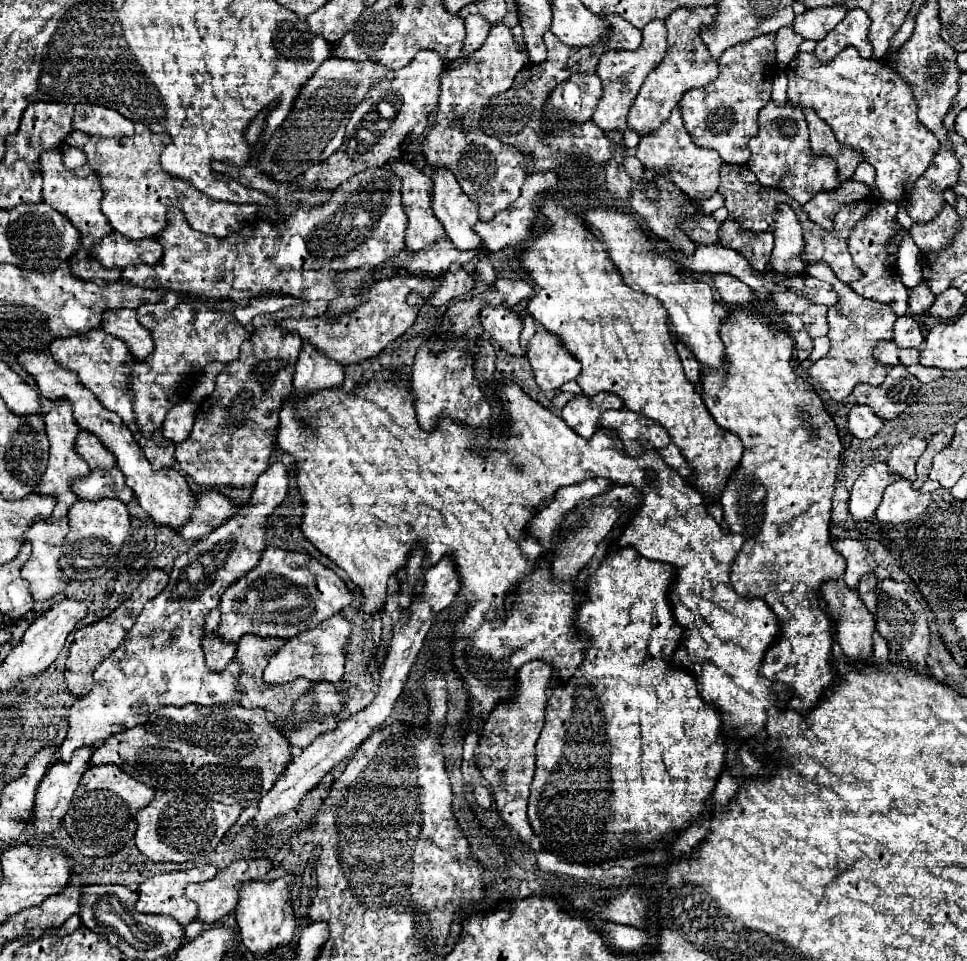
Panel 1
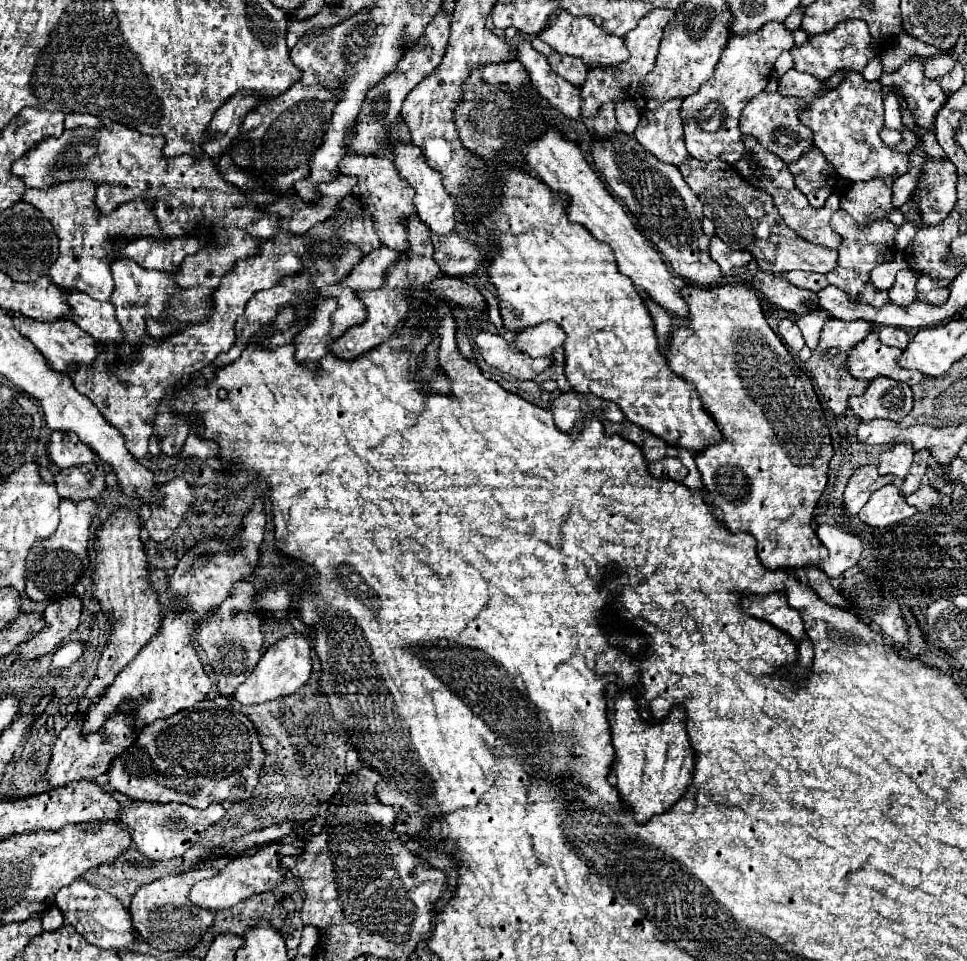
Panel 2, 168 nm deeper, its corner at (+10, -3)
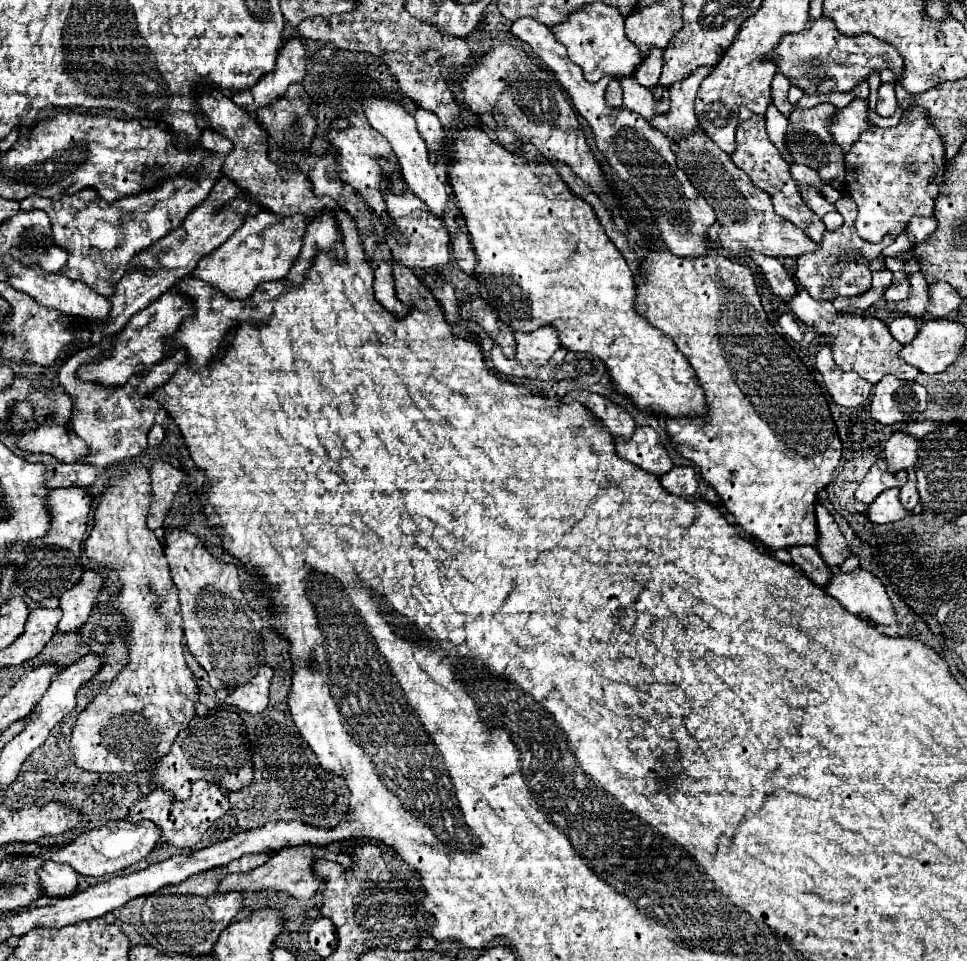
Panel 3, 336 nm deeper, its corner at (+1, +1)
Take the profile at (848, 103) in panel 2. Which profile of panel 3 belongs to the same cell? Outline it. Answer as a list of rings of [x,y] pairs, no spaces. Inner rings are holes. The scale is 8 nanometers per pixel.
[[[854,99],[848,107],[840,109],[832,123],[828,125],[834,141],[844,149],[844,153],[850,151],[850,145],[856,141],[858,133],[862,133],[862,129],[870,127],[870,119],[868,119],[868,103],[864,99]]]

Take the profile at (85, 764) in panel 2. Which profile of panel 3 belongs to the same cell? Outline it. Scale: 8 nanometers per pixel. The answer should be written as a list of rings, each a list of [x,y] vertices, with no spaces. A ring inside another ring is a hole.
[[[124,465],[108,469],[108,483],[94,511],[94,527],[86,541],[86,555],[98,559],[100,567],[114,569],[120,575],[122,591],[112,595],[112,607],[120,607],[120,613],[132,623],[126,635],[126,645],[130,649],[128,665],[118,673],[110,687],[92,699],[86,711],[80,713],[76,727],[72,731],[72,755],[80,769],[94,773],[138,773],[150,771],[156,761],[168,755],[174,739],[182,729],[188,727],[196,715],[198,685],[190,673],[182,655],[182,617],[178,605],[178,591],[174,589],[168,561],[162,551],[162,543],[156,539],[154,531],[146,527],[146,515],[150,505],[150,475],[142,465]],[[154,595],[160,597],[162,609],[154,609]]]

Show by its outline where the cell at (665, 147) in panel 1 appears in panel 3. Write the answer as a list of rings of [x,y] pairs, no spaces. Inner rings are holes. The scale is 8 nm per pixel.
[[[698,67],[682,81],[668,87],[670,91],[670,113],[654,117],[650,123],[654,129],[660,129],[666,137],[676,139],[678,135],[690,135],[698,125],[694,115],[694,99],[696,91],[704,77],[708,77],[714,67]]]

